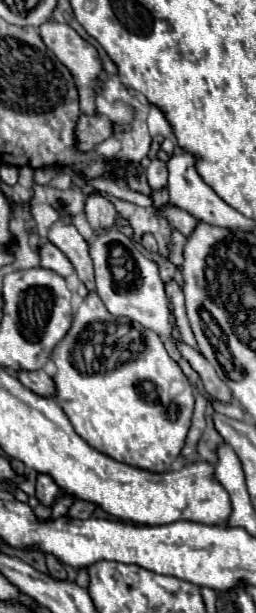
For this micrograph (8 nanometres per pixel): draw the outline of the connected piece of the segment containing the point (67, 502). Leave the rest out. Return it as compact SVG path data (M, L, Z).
M63 496L57 499L56 503L52 506L52 514L49 517L49 520L55 520L56 518L59 518L60 516L64 516L69 506L71 505L71 502L74 502L75 498L71 496Z

